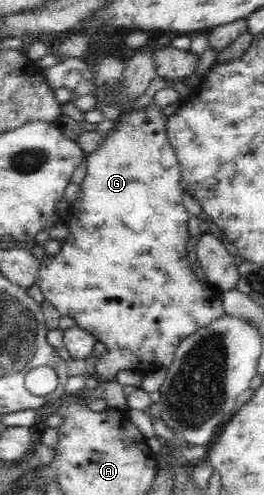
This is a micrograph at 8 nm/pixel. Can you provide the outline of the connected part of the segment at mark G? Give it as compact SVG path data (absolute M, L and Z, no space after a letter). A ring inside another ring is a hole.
M154 103L149 105L147 111L143 108L134 111L129 115L123 115L122 112L116 123L116 127L112 129L111 134L101 143L100 147L91 154L86 154L86 175L80 184L80 193L72 200L72 217L70 217L70 237L64 238L58 254L54 257L42 257L40 259L40 269L37 273L35 284L40 287L46 300L48 300L60 312L60 315L69 315L76 321L76 325L91 333L96 337L96 341L101 341L106 345L104 355L96 361L95 374L102 380L114 380L116 374L121 369L130 369L141 375L154 373L158 369L164 369L170 366L175 359L175 352L182 339L188 338L189 334L198 331L206 325L210 325L210 321L216 321L226 315L226 310L222 306L222 296L220 292L202 281L194 274L192 265L188 261L188 251L186 251L186 243L190 239L188 232L189 214L184 208L182 195L185 191L181 188L181 171L177 161L176 152L172 148L172 144L166 136L166 119L168 112L161 111L154 106Z

